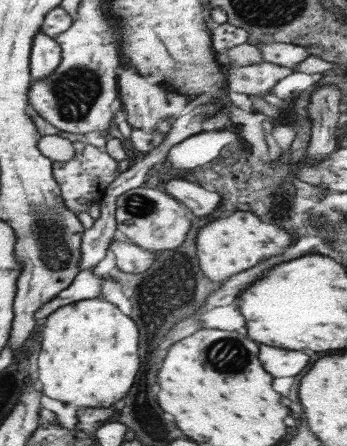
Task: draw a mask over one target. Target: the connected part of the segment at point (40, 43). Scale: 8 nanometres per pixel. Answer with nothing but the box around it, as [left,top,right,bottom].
[30,31,62,82]

